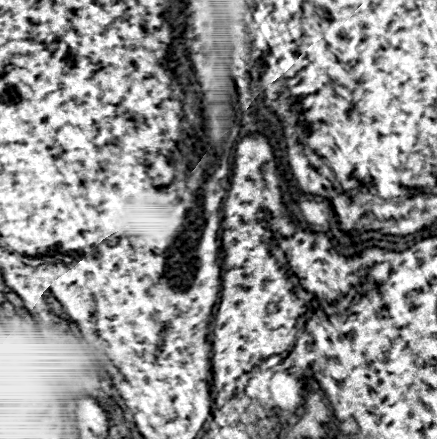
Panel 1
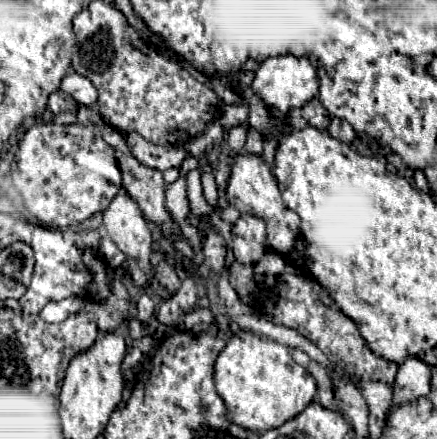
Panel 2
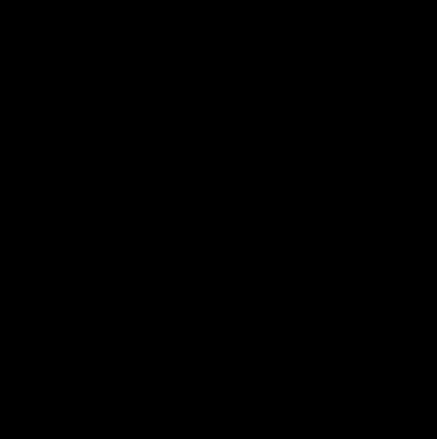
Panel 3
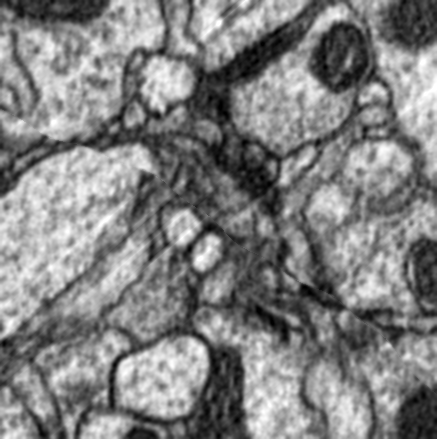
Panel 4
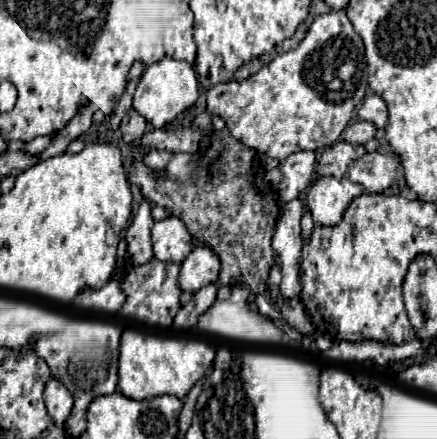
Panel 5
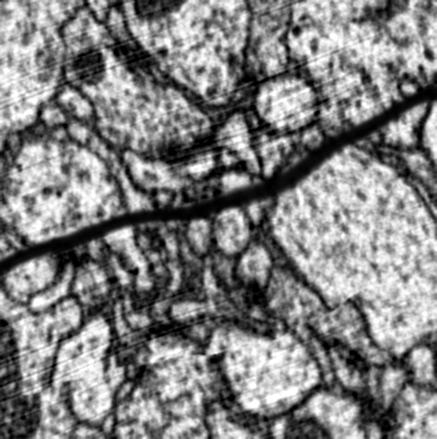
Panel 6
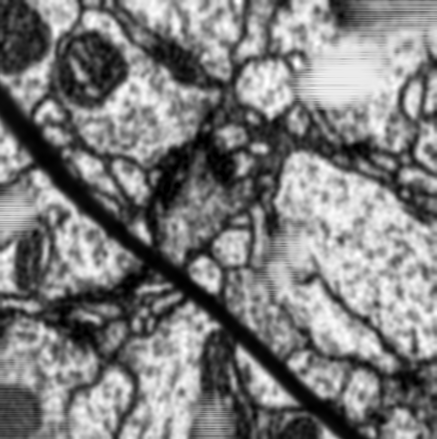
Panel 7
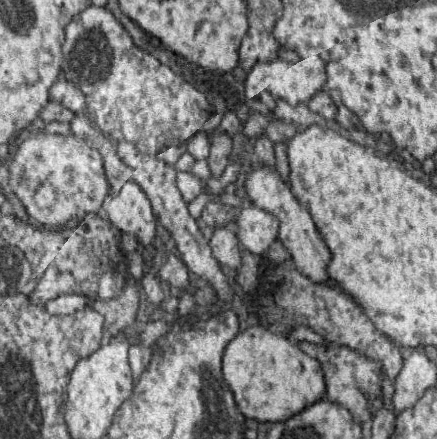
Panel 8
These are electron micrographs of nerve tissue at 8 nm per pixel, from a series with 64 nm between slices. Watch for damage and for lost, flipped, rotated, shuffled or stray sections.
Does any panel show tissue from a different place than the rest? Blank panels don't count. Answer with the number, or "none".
1

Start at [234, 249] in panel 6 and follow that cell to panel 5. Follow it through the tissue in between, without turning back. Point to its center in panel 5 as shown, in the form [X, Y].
[170, 242]

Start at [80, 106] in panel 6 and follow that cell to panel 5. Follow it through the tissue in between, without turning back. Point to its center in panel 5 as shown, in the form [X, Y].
[373, 110]

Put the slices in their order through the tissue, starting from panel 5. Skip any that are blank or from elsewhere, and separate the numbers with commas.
5, 7, 4, 8, 2, 6

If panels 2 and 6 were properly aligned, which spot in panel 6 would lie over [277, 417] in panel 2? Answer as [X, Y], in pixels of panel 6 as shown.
[284, 405]

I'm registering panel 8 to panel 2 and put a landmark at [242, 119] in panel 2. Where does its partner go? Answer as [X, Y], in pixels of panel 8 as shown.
[251, 112]

